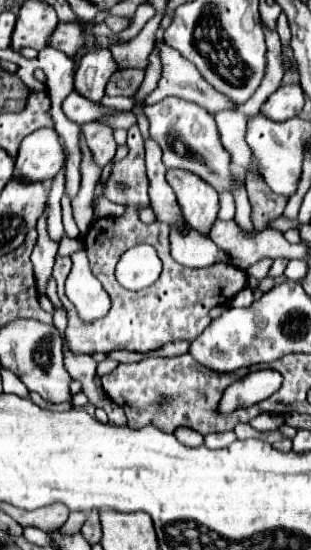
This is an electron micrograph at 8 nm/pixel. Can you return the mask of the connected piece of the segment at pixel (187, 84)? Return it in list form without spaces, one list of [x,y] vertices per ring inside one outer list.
[[[163,41],[159,43],[159,49],[161,49],[163,73],[157,89],[145,97],[143,101],[145,105],[153,105],[169,95],[175,95],[175,97],[199,103],[211,113],[219,113],[223,109],[235,107],[225,95],[215,93],[215,89],[209,87],[205,79],[201,79],[193,63],[183,59],[175,49],[167,47]]]

